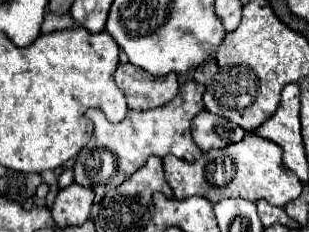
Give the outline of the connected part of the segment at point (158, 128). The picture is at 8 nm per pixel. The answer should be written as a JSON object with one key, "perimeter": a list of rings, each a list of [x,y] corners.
{"perimeter":[[[189,79],[179,87],[179,95],[173,101],[165,103],[163,107],[147,111],[129,111],[127,117],[117,125],[109,123],[99,109],[89,109],[85,117],[93,123],[95,129],[91,141],[77,155],[79,159],[75,161],[75,181],[79,185],[91,187],[95,191],[95,201],[101,201],[103,187],[105,189],[119,187],[127,177],[131,177],[137,169],[141,169],[151,155],[157,157],[175,155],[185,161],[199,159],[203,153],[191,137],[191,121],[197,113],[205,109],[203,93],[205,87]]]}

